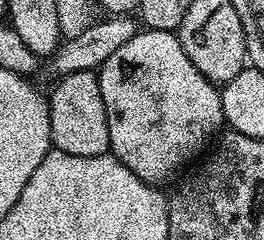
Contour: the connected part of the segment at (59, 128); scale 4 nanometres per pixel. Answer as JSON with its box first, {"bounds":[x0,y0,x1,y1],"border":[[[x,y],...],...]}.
{"bounds":[49,71,111,157],"border":[[[95,71],[69,73],[58,80],[59,83],[49,91],[49,125],[51,126],[51,142],[54,150],[64,151],[73,157],[97,157],[108,154],[111,142],[109,141],[109,121],[105,113],[105,101],[101,97],[99,76]]]}

